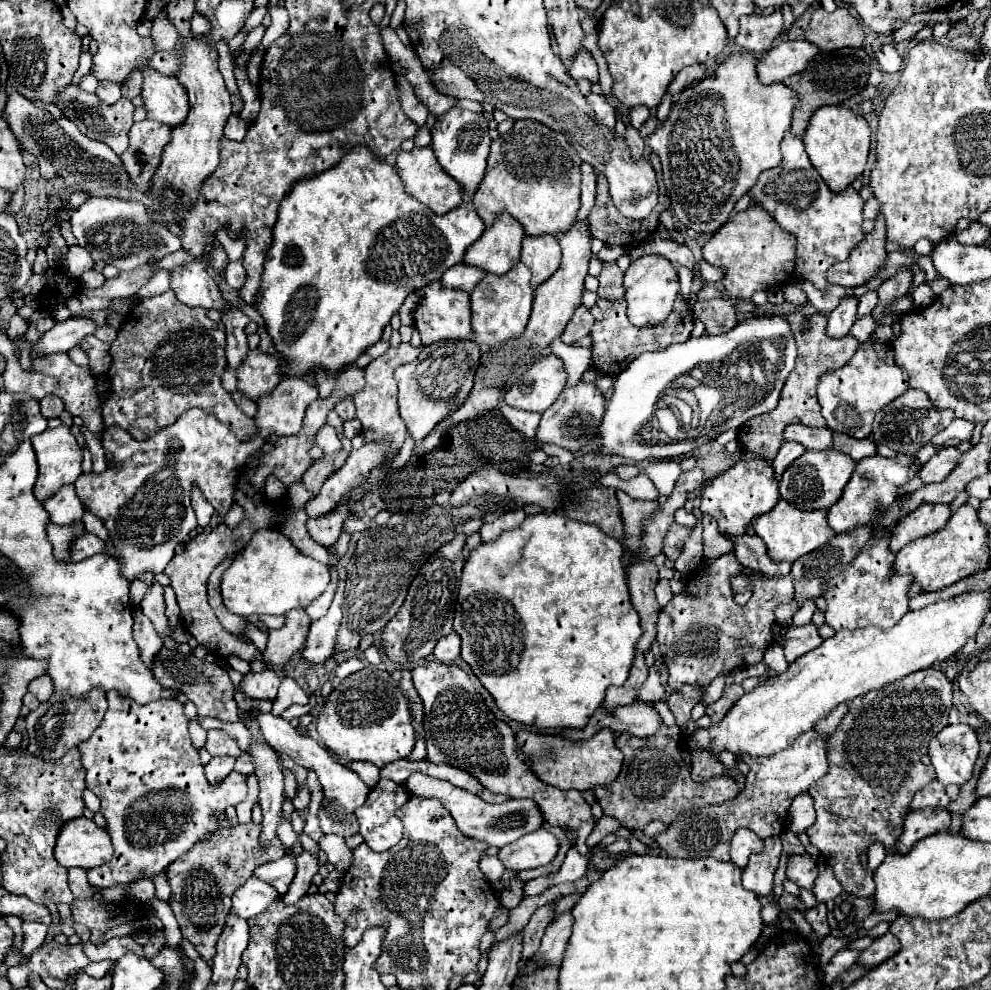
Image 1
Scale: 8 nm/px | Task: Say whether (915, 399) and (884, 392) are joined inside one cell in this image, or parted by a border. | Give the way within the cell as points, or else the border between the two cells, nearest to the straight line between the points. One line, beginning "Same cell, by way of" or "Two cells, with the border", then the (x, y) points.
Two cells, with the border (871, 437), (873, 422), (876, 419), (877, 412), (880, 412), (887, 404), (893, 403), (893, 400), (904, 394), (910, 387)

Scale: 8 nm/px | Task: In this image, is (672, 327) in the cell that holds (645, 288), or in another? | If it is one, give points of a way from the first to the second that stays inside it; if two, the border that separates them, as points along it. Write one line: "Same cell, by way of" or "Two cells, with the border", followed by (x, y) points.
Two cells, with the border (639, 328), (653, 327), (663, 322), (663, 320), (666, 320), (670, 316), (670, 313), (672, 312), (675, 300), (678, 298), (678, 295), (680, 295)

